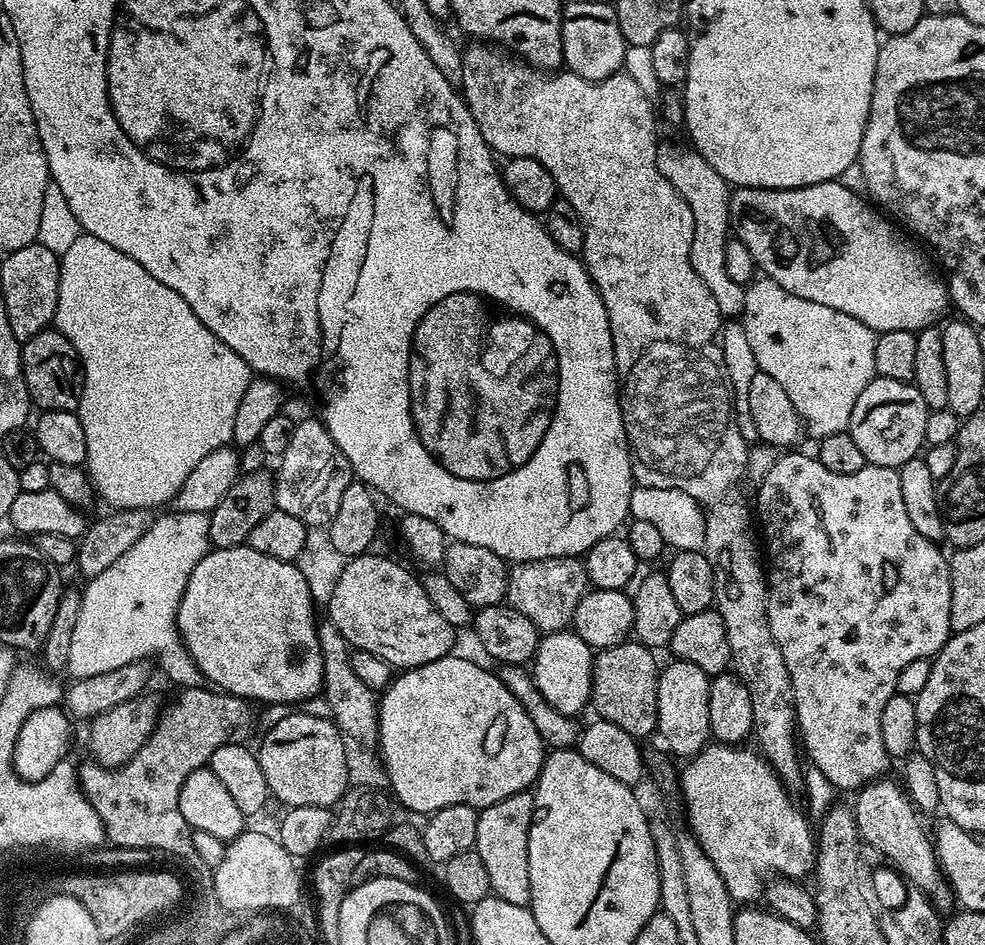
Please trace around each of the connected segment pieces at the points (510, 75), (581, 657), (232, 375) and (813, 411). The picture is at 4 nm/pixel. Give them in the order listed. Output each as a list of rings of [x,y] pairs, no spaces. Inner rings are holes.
[[[472,42],[469,44],[472,45],[468,49],[465,47],[462,52],[462,80],[459,87],[462,89],[464,101],[468,104],[468,109],[478,126],[478,130],[482,130],[482,138],[486,138],[486,142],[492,147],[493,153],[499,154],[501,157],[503,157],[502,155],[504,155],[504,158],[529,156],[538,162],[542,162],[542,166],[546,166],[546,170],[550,170],[550,174],[554,178],[557,193],[563,200],[570,202],[570,206],[574,206],[574,210],[578,210],[578,218],[582,218],[584,268],[590,274],[590,278],[606,306],[606,314],[610,322],[610,334],[614,342],[616,374],[620,385],[620,409],[624,419],[624,429],[628,435],[628,447],[632,449],[633,481],[642,488],[677,488],[686,494],[690,494],[690,498],[698,501],[700,507],[703,508],[704,547],[702,551],[704,557],[710,562],[714,574],[714,590],[716,591],[714,608],[715,611],[720,613],[722,622],[726,626],[726,638],[730,642],[734,671],[746,686],[746,690],[750,690],[750,702],[754,706],[754,722],[752,723],[754,740],[760,743],[758,745],[759,751],[764,759],[772,765],[785,785],[799,785],[802,780],[802,765],[800,766],[800,756],[796,753],[796,746],[798,750],[798,729],[790,670],[786,670],[786,661],[782,658],[782,650],[778,650],[778,642],[774,642],[774,634],[770,634],[766,568],[762,563],[762,552],[758,547],[757,533],[756,536],[752,533],[754,516],[750,511],[749,501],[747,504],[744,501],[743,494],[740,493],[740,483],[746,480],[750,444],[749,441],[742,438],[742,434],[738,430],[732,394],[732,372],[730,367],[728,368],[727,362],[724,361],[727,360],[726,353],[720,345],[722,317],[718,310],[718,302],[714,302],[714,294],[710,294],[706,282],[702,282],[702,278],[698,278],[698,274],[694,274],[694,266],[690,262],[690,246],[694,242],[694,214],[690,214],[690,206],[686,206],[682,194],[678,194],[678,190],[674,190],[674,186],[670,186],[670,182],[664,177],[662,170],[658,170],[658,162],[656,161],[658,147],[658,139],[656,140],[657,109],[656,112],[652,109],[653,101],[650,99],[645,85],[641,81],[639,84],[634,77],[627,76],[627,71],[615,72],[610,78],[602,78],[601,80],[587,80],[567,70],[556,70],[551,74],[545,74],[543,71],[514,58],[513,53],[495,43]]]
[[[575,630],[541,635],[540,644],[530,661],[530,673],[546,702],[566,716],[579,717],[579,712],[589,707],[592,699],[593,655],[593,648],[582,642]]]
[[[87,234],[74,238],[70,250],[66,250],[66,254],[60,257],[60,285],[54,327],[74,346],[74,350],[80,355],[80,367],[84,370],[84,389],[78,415],[82,422],[82,430],[86,430],[86,471],[95,488],[95,495],[100,500],[104,499],[108,503],[107,507],[112,510],[156,510],[159,504],[164,504],[167,500],[168,503],[175,501],[176,493],[184,485],[186,478],[190,478],[190,470],[194,470],[194,466],[198,466],[198,462],[202,462],[206,454],[225,447],[231,441],[234,414],[238,414],[238,402],[242,402],[246,386],[250,386],[254,379],[252,367],[242,358],[238,358],[238,354],[234,354],[234,350],[230,350],[230,346],[226,346],[222,338],[218,338],[206,326],[202,326],[202,318],[198,318],[198,314],[190,310],[182,294],[170,290],[170,286],[165,286],[163,282],[158,282],[158,278],[154,278],[150,270],[142,270],[142,266],[138,266],[134,258],[126,258],[122,250],[114,250],[114,246],[102,242],[102,238],[94,238]]]
[[[767,278],[753,279],[745,287],[742,323],[746,339],[750,341],[751,359],[756,359],[755,367],[770,374],[774,382],[778,382],[778,386],[790,394],[790,402],[794,402],[807,431],[809,428],[816,438],[846,432],[850,414],[854,414],[854,402],[858,402],[858,394],[862,394],[862,390],[866,390],[876,376],[874,346],[877,333],[870,326],[858,322],[858,318],[842,314],[842,310],[830,310],[830,306],[821,306],[818,302],[809,302],[807,298],[798,298],[798,294],[782,290],[778,282]]]

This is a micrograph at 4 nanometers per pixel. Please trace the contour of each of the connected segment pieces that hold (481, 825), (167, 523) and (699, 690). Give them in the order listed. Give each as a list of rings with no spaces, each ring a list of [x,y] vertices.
[[[526,791],[510,794],[510,798],[502,798],[502,802],[494,802],[494,806],[481,808],[478,812],[478,834],[474,851],[486,865],[486,875],[490,877],[492,887],[491,895],[506,902],[514,902],[514,906],[528,906],[532,902],[528,847],[533,810],[532,792]]]
[[[169,510],[165,516],[157,515],[142,538],[114,566],[91,577],[82,588],[78,622],[70,634],[67,675],[77,680],[94,678],[94,674],[106,674],[106,670],[118,670],[118,666],[156,655],[158,668],[160,663],[161,670],[180,684],[176,686],[205,687],[202,670],[176,631],[176,615],[194,566],[209,550],[205,513]]]
[[[673,659],[660,668],[658,678],[658,736],[683,758],[698,755],[710,740],[710,678],[694,662]]]

